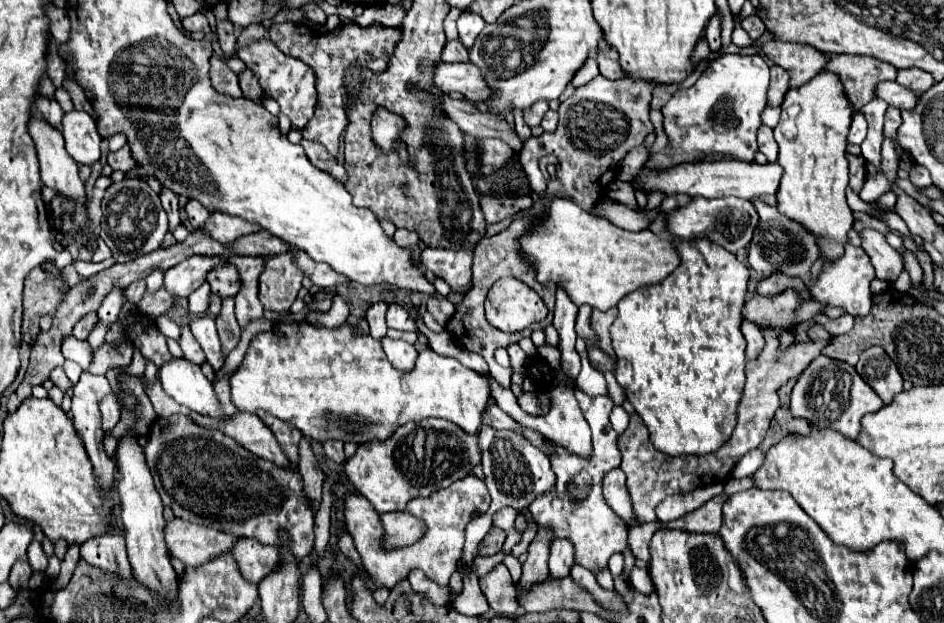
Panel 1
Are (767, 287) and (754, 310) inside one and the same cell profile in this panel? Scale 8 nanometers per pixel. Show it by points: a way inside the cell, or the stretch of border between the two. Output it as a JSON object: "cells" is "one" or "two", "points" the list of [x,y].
{"cells":"two","points":[[758,294],[763,295],[764,297],[774,298],[777,297],[779,294],[785,293],[787,290],[795,290],[795,292],[800,293],[802,301]]}

